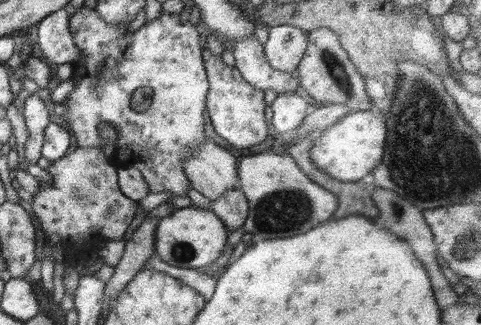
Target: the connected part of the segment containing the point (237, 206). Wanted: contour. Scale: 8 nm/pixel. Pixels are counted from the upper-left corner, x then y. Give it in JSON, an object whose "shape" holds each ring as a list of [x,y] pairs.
{"shape":[[[231,189],[210,202],[209,209],[226,224],[229,233],[242,227],[248,218],[249,204],[241,190]]]}

